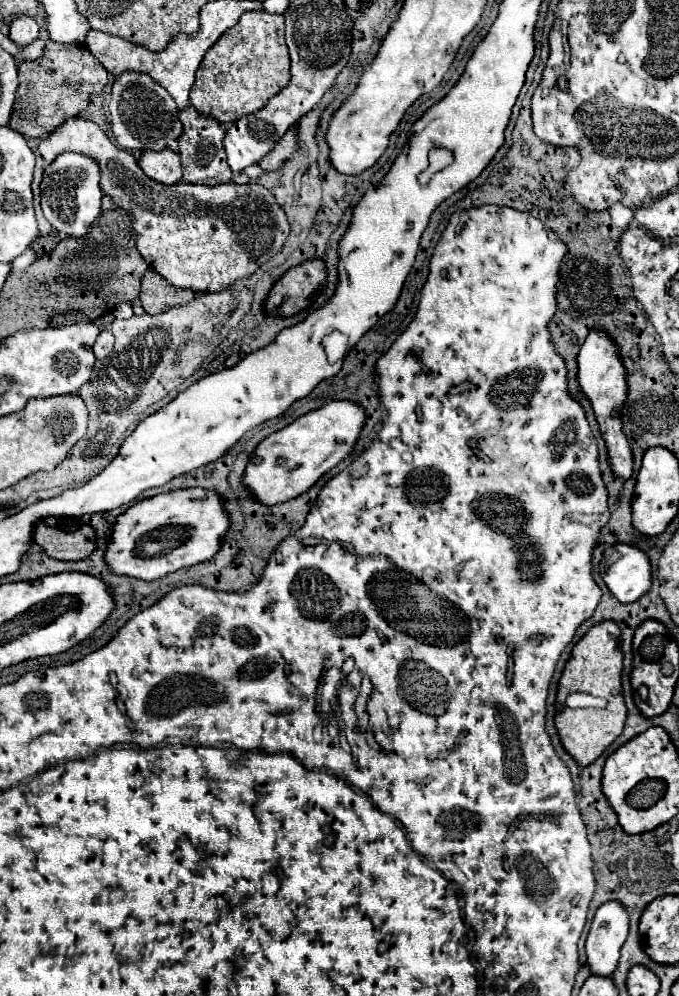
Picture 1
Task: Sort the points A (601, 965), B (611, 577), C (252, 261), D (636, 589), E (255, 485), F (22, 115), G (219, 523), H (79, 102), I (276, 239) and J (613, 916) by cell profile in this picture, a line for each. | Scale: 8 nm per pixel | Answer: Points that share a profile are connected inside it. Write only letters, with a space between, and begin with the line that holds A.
A J
B D
C I
E
F H
G

